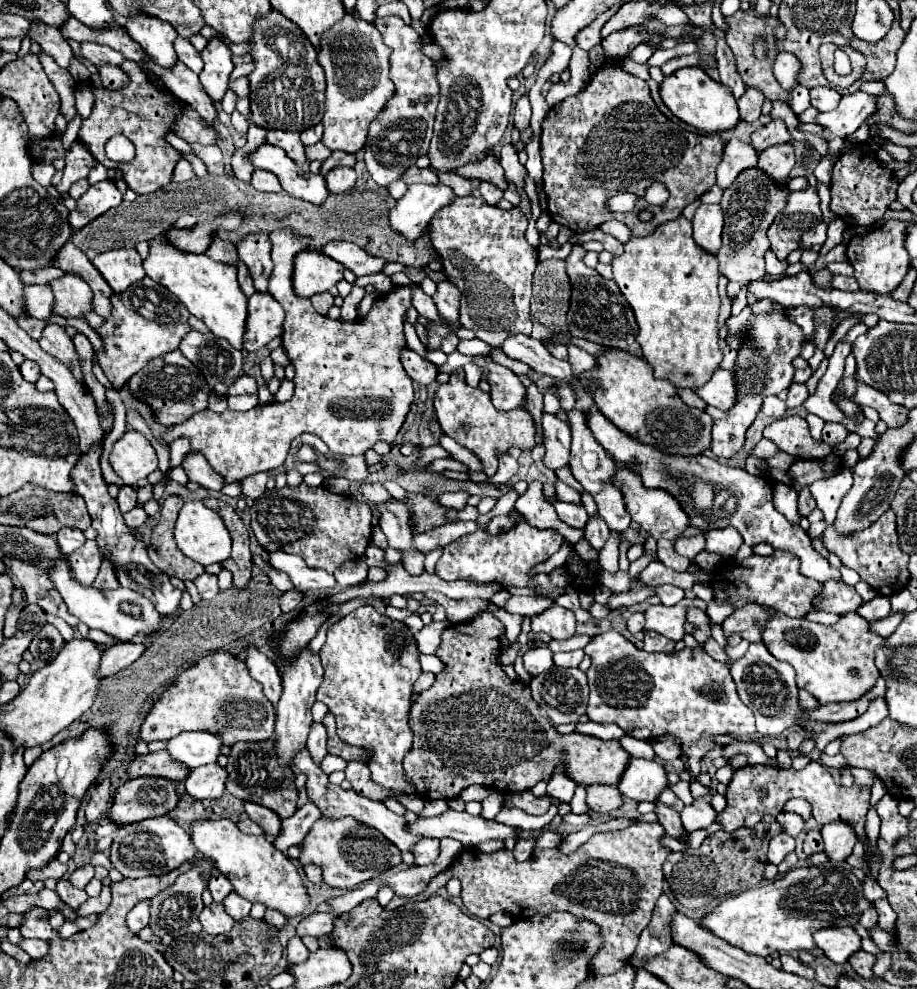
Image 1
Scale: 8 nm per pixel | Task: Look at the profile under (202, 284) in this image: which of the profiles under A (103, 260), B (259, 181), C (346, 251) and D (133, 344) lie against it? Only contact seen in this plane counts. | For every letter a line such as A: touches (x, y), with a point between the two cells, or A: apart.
A: touches (143, 267)
B: apart
C: apart
D: touches (170, 291)

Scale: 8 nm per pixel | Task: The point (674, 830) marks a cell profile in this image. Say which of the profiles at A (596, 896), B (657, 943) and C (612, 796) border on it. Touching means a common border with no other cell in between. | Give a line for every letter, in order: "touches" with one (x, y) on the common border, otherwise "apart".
A: touches (661, 825)
B: apart
C: apart

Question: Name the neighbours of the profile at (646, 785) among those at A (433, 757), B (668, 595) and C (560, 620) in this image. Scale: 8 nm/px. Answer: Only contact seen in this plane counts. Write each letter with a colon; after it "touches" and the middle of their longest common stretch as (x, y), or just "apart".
A: touches (625, 770)
B: apart
C: apart

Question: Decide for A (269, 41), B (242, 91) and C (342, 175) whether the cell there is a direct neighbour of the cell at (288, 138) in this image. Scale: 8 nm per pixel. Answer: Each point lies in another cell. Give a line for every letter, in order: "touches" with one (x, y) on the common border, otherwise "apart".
A: touches (285, 129)
B: apart
C: apart

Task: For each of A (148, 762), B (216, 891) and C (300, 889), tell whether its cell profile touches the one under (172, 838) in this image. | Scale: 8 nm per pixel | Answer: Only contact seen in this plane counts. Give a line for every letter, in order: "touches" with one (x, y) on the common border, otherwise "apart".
A: apart
B: apart
C: touches (194, 845)

